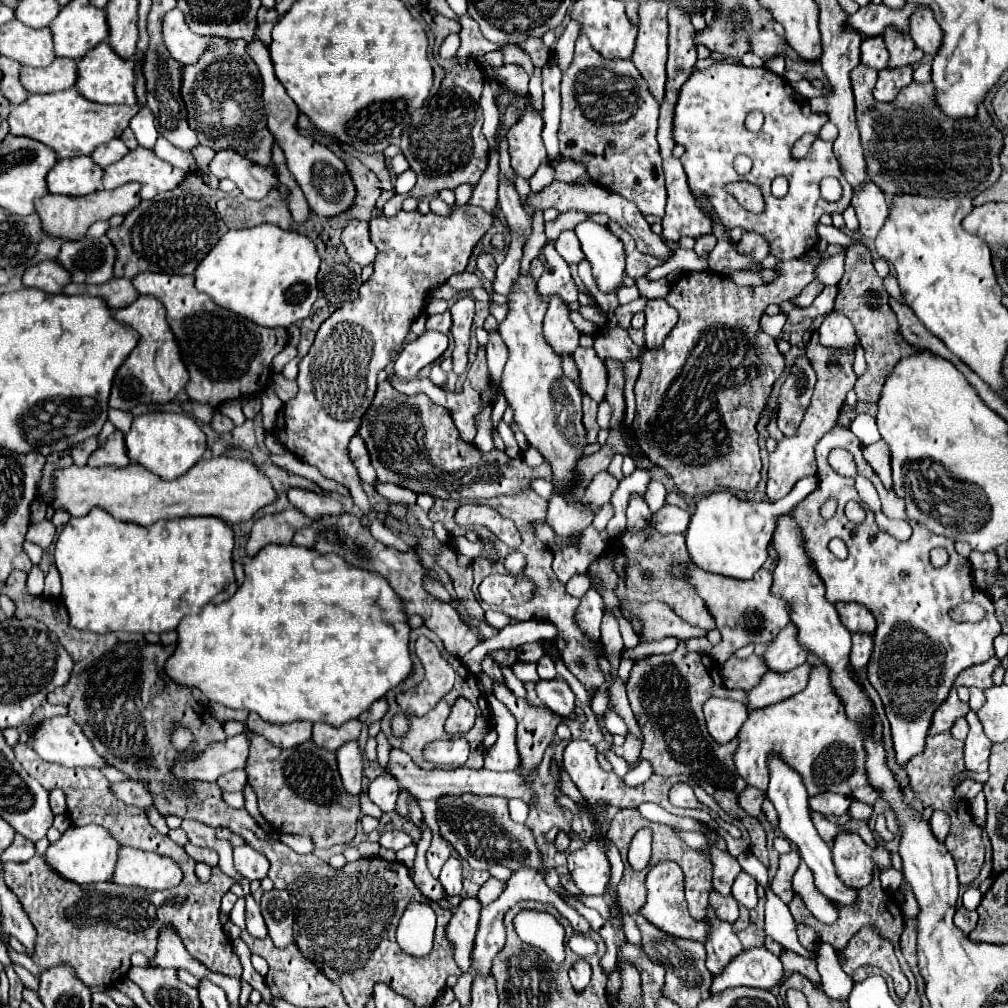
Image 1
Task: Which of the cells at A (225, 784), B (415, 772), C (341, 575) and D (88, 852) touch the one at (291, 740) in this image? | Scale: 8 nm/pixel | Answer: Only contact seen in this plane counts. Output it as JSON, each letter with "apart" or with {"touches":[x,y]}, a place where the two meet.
{"A":"apart","B":"apart","C":{"touches":[279,723]},"D":"apart"}

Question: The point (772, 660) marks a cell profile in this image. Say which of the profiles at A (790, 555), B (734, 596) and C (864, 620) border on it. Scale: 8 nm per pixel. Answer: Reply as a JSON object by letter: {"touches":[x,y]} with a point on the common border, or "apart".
{"A":{"touches":[797,637]},"B":{"touches":[777,635]},"C":"apart"}

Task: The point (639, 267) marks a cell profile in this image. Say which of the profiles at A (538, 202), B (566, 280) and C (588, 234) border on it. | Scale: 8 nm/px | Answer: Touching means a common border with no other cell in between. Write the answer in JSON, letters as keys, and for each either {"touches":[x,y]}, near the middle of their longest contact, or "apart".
{"A":{"touches":[635,241]},"B":"apart","C":{"touches":[622,247]}}

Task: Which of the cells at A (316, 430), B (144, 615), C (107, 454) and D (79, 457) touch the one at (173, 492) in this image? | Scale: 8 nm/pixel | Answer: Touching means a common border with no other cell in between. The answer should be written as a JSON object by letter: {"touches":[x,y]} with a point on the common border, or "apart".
{"A":"apart","B":{"touches":[152,522]},"C":{"touches":[107,465]},"D":{"touches":[79,466]}}

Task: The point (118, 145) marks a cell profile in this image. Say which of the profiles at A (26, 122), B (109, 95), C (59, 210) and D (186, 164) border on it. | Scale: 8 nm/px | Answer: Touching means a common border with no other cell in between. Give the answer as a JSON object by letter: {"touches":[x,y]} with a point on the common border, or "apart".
{"A":{"touches":[103,143]},"B":"apart","C":"apart","D":"apart"}

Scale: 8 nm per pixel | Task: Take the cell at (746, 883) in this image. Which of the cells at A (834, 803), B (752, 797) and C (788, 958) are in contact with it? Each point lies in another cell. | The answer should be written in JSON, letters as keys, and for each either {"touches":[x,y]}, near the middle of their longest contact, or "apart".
{"A":"apart","B":"apart","C":"apart"}

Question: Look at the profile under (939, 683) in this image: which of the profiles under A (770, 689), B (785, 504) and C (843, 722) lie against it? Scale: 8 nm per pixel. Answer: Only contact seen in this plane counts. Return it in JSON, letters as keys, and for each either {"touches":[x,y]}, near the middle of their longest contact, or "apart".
{"A":"apart","B":{"touches":[808,494]},"C":"apart"}

